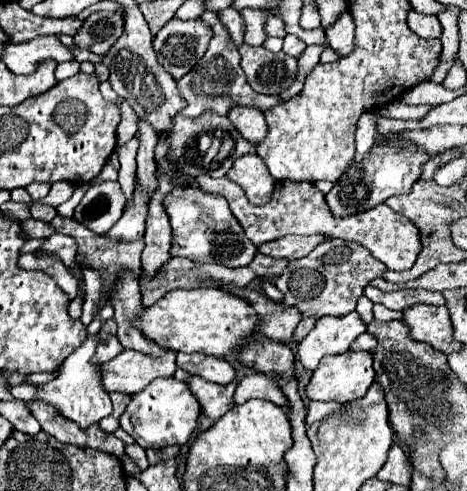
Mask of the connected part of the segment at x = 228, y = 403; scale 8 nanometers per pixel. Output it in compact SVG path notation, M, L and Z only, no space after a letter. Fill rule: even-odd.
M191 377L187 385L197 395L197 399L201 401L201 407L203 407L205 415L215 419L215 421L221 419L235 405L233 403L233 393L235 393L237 383L217 385L217 383L209 383L201 377Z

